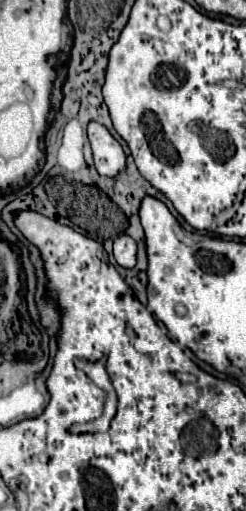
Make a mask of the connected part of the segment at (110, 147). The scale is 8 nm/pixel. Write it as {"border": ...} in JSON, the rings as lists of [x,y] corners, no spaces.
{"border":[[[100,123],[88,125],[88,139],[94,151],[94,163],[100,175],[116,177],[126,167],[126,155],[120,143],[108,133],[108,129]]]}

